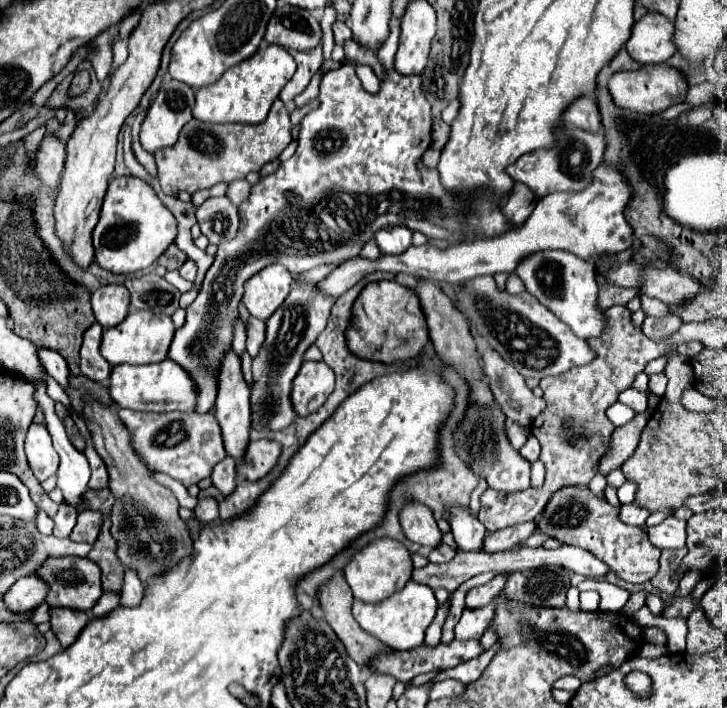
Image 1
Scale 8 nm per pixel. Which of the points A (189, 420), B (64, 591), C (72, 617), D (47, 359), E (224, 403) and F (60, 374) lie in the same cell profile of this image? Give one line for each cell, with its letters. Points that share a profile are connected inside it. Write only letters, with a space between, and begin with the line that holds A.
A
B
C
D F
E

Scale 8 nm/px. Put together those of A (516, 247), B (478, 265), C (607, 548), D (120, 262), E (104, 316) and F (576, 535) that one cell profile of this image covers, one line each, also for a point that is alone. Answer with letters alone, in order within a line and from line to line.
A B
C F
D
E

